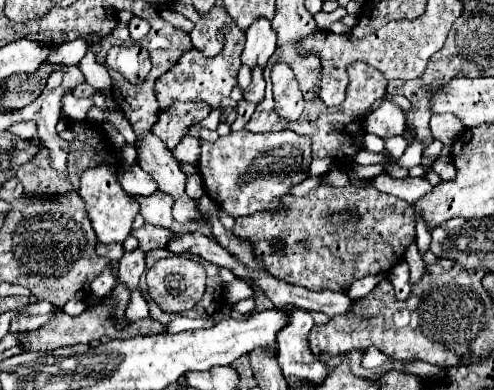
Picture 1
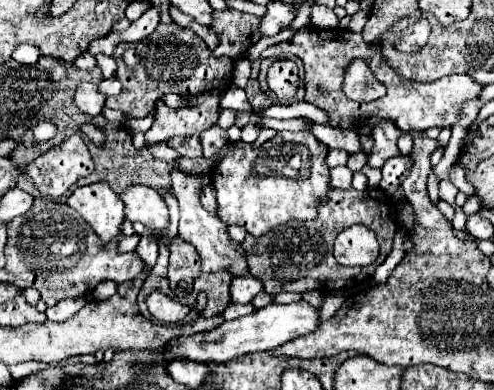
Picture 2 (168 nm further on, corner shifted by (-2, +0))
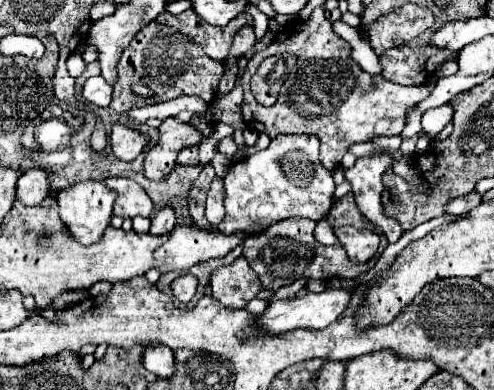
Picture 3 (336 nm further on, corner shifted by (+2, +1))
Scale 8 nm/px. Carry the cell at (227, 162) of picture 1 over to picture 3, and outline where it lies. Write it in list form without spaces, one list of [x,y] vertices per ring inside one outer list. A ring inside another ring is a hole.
[[[280,134],[280,136],[272,138],[272,142],[266,150],[234,162],[228,168],[228,174],[224,176],[226,214],[224,214],[222,222],[218,224],[218,230],[226,232],[226,234],[250,232],[250,228],[262,228],[262,224],[266,224],[270,228],[278,220],[284,220],[290,216],[304,216],[314,222],[322,220],[332,206],[332,196],[334,196],[336,184],[332,180],[332,174],[318,160],[318,146],[320,146],[320,140],[310,134],[290,134],[290,136]]]

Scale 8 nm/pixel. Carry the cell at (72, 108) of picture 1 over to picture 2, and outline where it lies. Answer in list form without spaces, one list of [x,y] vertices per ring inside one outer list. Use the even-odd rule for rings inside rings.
[[[82,83],[76,89],[76,105],[80,111],[88,115],[98,115],[104,107],[104,101],[106,101],[106,95],[98,91],[96,83]]]

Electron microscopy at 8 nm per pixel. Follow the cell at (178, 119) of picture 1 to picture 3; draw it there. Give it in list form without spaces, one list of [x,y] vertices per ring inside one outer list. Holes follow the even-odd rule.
[[[190,146],[178,152],[178,162],[180,164],[198,164],[198,146]]]

